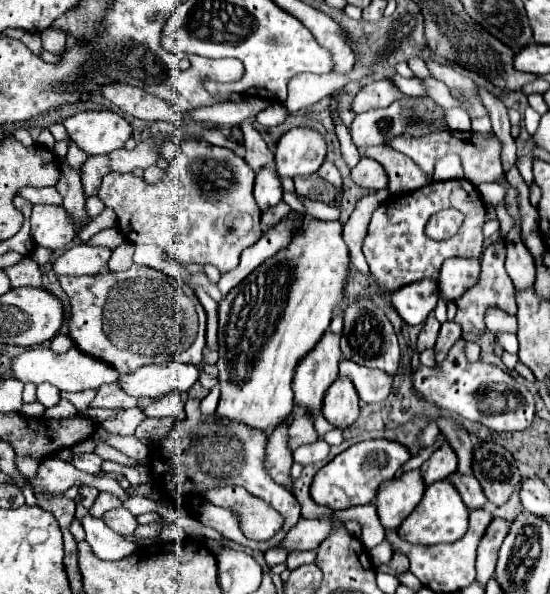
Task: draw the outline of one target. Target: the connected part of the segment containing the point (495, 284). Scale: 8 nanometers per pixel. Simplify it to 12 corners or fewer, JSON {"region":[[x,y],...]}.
{"region":[[490,242],[476,286],[456,304],[462,334],[486,332],[486,310],[517,313],[504,270],[506,244]]}

